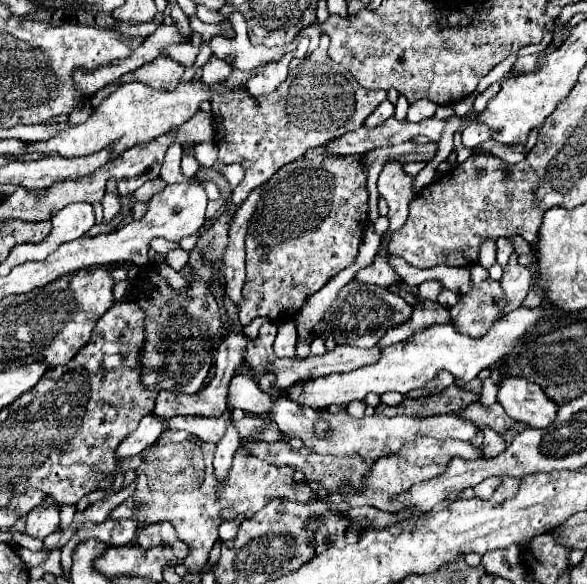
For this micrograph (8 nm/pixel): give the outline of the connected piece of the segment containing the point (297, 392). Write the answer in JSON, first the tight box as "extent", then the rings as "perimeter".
{"extent":[288,308,548,410],"perimeter":[[[518,308],[510,314],[506,314],[502,320],[498,320],[490,332],[486,332],[480,338],[472,338],[468,334],[462,334],[454,328],[454,324],[442,324],[442,326],[430,326],[424,332],[418,332],[412,336],[412,342],[408,346],[388,346],[382,354],[380,362],[358,368],[352,372],[342,374],[330,374],[324,378],[314,378],[308,382],[300,382],[292,388],[288,388],[288,398],[292,398],[298,404],[310,406],[314,410],[328,408],[330,404],[350,404],[352,400],[362,400],[368,392],[384,394],[384,392],[400,392],[408,394],[414,388],[426,386],[430,380],[438,376],[440,370],[448,370],[456,380],[470,382],[478,376],[480,370],[492,368],[498,362],[506,360],[508,354],[512,354],[514,346],[526,340],[526,336],[532,332],[532,328],[540,322],[548,320],[546,308]]]}

